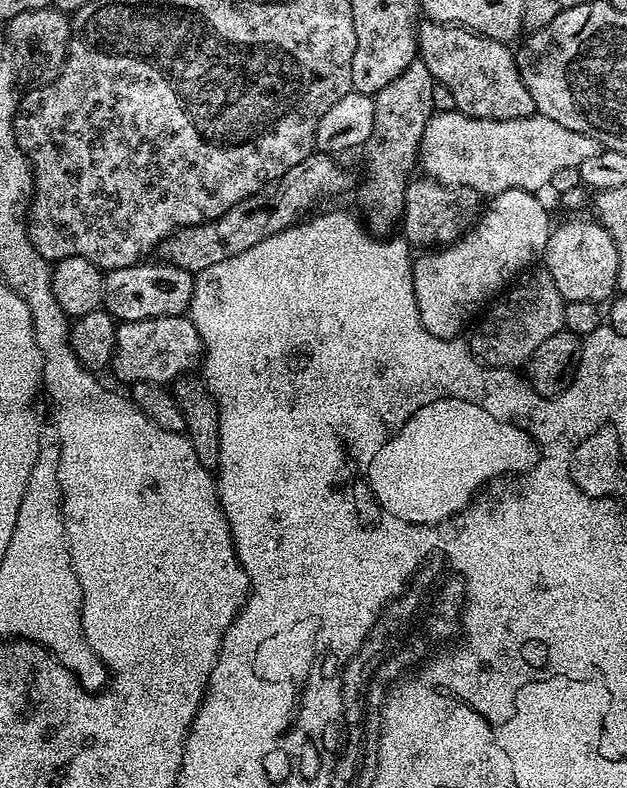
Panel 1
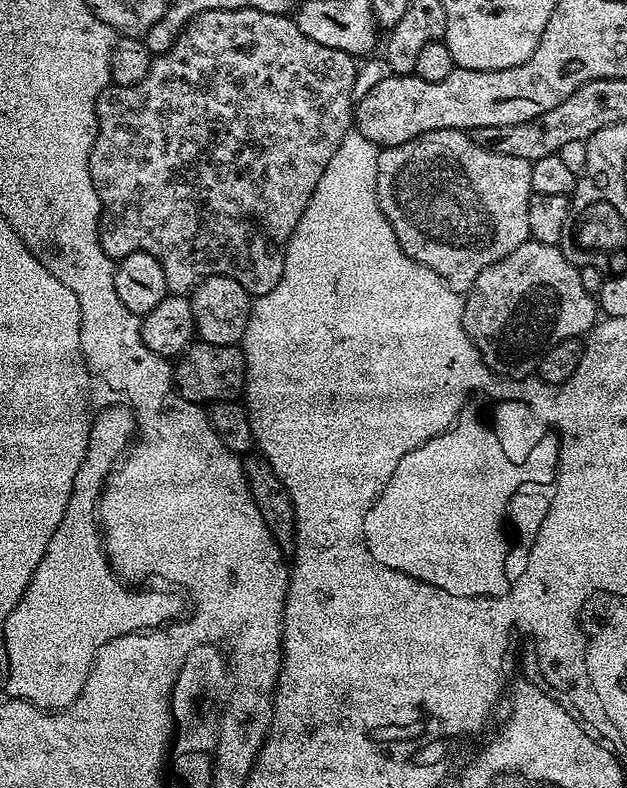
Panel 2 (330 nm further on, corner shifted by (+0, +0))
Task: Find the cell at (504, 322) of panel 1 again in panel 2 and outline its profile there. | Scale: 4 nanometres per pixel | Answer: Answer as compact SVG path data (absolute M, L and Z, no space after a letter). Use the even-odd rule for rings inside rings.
M524 240L518 250L506 254L498 262L486 266L463 297L464 329L484 359L484 364L500 376L510 380L531 377L539 369L542 358L558 342L566 338L580 338L592 331L598 323L598 300L582 286L580 268L564 256L555 244Z

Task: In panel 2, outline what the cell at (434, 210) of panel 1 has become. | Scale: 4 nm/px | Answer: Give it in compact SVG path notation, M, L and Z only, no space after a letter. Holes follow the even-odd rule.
M459 128L430 130L418 138L410 138L410 142L380 148L376 197L405 254L434 270L452 289L464 294L486 266L506 258L506 254L518 250L518 246L529 239L526 210L533 194L531 169L532 161L510 158L510 154L494 154L478 146L467 131Z

